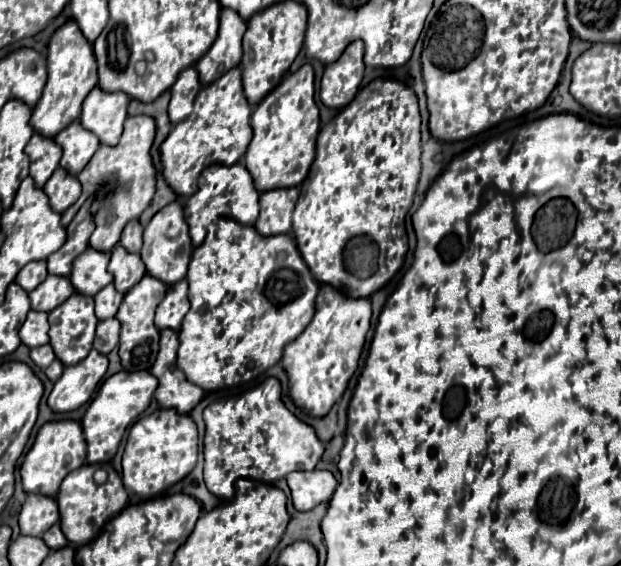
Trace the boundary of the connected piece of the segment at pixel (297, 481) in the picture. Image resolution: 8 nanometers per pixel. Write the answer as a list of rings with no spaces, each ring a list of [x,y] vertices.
[[[311,470],[311,472],[291,472],[285,476],[291,488],[291,500],[297,510],[313,510],[321,502],[329,502],[337,480],[329,470]]]

